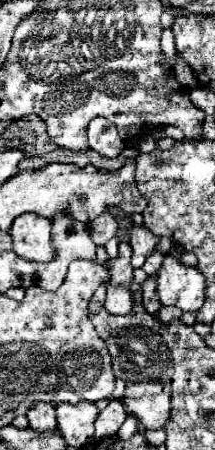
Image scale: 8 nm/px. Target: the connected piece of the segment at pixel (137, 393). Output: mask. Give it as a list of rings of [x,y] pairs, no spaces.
[[[157,380],[127,382],[124,405],[144,429],[160,429],[170,419],[170,385]]]

